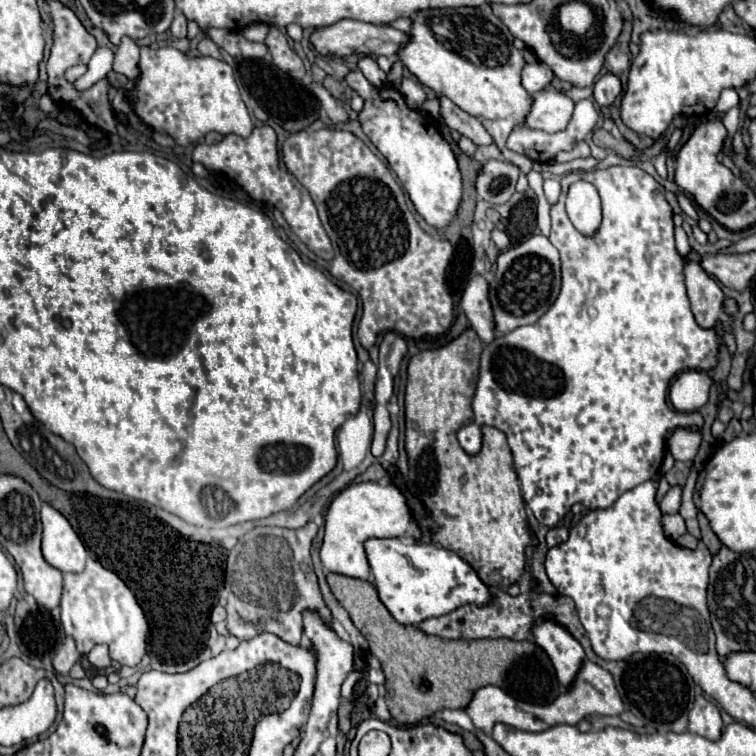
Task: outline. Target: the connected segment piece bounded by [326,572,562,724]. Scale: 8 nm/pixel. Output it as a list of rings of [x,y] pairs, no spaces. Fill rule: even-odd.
[[[334,572],[326,574],[326,580],[354,626],[368,640],[370,652],[380,660],[386,674],[386,704],[398,724],[416,724],[444,708],[464,708],[476,688],[488,684],[496,684],[512,698],[530,704],[552,702],[562,692],[548,654],[530,640],[444,640],[430,636],[418,626],[396,624],[380,602],[374,584]]]

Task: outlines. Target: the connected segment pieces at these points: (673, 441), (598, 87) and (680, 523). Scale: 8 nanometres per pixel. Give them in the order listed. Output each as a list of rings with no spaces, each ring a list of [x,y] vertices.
[[[674,430],[668,438],[668,450],[675,460],[689,461],[698,452],[700,434],[692,430]]]
[[[606,72],[594,84],[594,98],[600,106],[610,106],[622,92],[622,82],[616,74]]]
[[[672,514],[672,516],[664,516],[662,518],[662,526],[664,532],[670,540],[678,540],[682,534],[686,534],[686,522],[680,514]]]

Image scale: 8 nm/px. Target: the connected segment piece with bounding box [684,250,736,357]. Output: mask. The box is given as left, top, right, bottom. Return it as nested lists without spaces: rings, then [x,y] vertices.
[[[690,250],[690,254],[686,256],[684,274],[686,274],[688,298],[690,298],[696,322],[704,328],[712,328],[716,320],[720,320],[724,328],[724,341],[733,357],[736,351],[735,338],[732,333],[733,317],[720,310],[724,294],[718,282],[708,272],[704,272],[702,254],[698,254],[696,250]]]

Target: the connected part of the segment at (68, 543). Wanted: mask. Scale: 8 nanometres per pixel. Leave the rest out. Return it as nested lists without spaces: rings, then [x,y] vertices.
[[[42,504],[42,554],[48,564],[60,572],[82,572],[86,566],[86,548],[70,522],[52,504]]]

